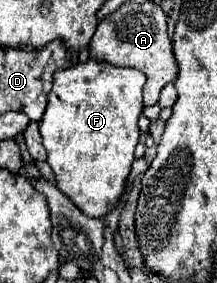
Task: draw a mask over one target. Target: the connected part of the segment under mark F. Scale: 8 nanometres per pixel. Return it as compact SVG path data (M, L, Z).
M98 59L54 73L40 135L48 151L48 165L56 175L56 187L88 217L110 213L124 191L140 137L138 117L144 109L144 81L146 77L138 69L108 65Z

